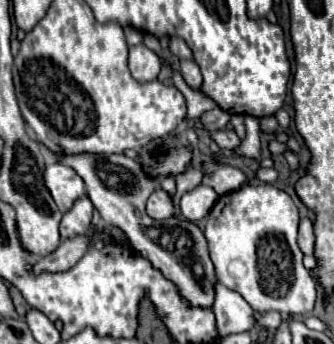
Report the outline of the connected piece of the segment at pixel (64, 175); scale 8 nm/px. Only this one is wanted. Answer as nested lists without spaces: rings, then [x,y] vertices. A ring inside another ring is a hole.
[[[59,162],[47,164],[43,180],[61,212],[67,212],[71,204],[85,194],[85,184],[77,176],[77,172]]]

